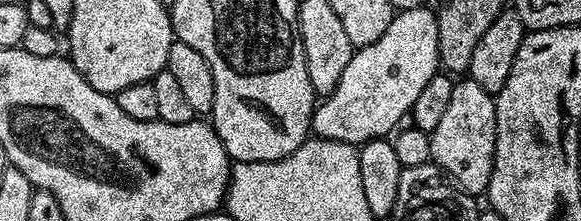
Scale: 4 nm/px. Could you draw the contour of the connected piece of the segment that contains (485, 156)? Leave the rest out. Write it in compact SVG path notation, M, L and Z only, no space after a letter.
M471 79L454 80L451 99L441 121L435 126L435 131L429 134L432 164L441 168L446 178L463 192L484 194L489 188L493 170L496 130L497 103L494 94L483 91L483 87Z

